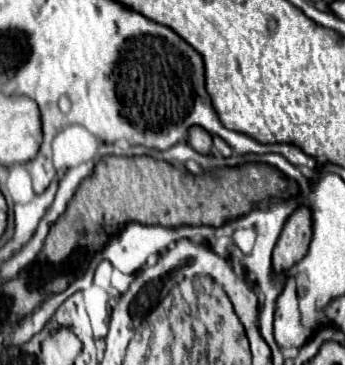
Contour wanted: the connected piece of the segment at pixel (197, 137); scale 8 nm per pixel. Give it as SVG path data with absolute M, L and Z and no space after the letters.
M194 127L194 131L190 131L188 143L200 155L210 155L212 153L212 137L206 135L206 131L198 131L198 127Z

